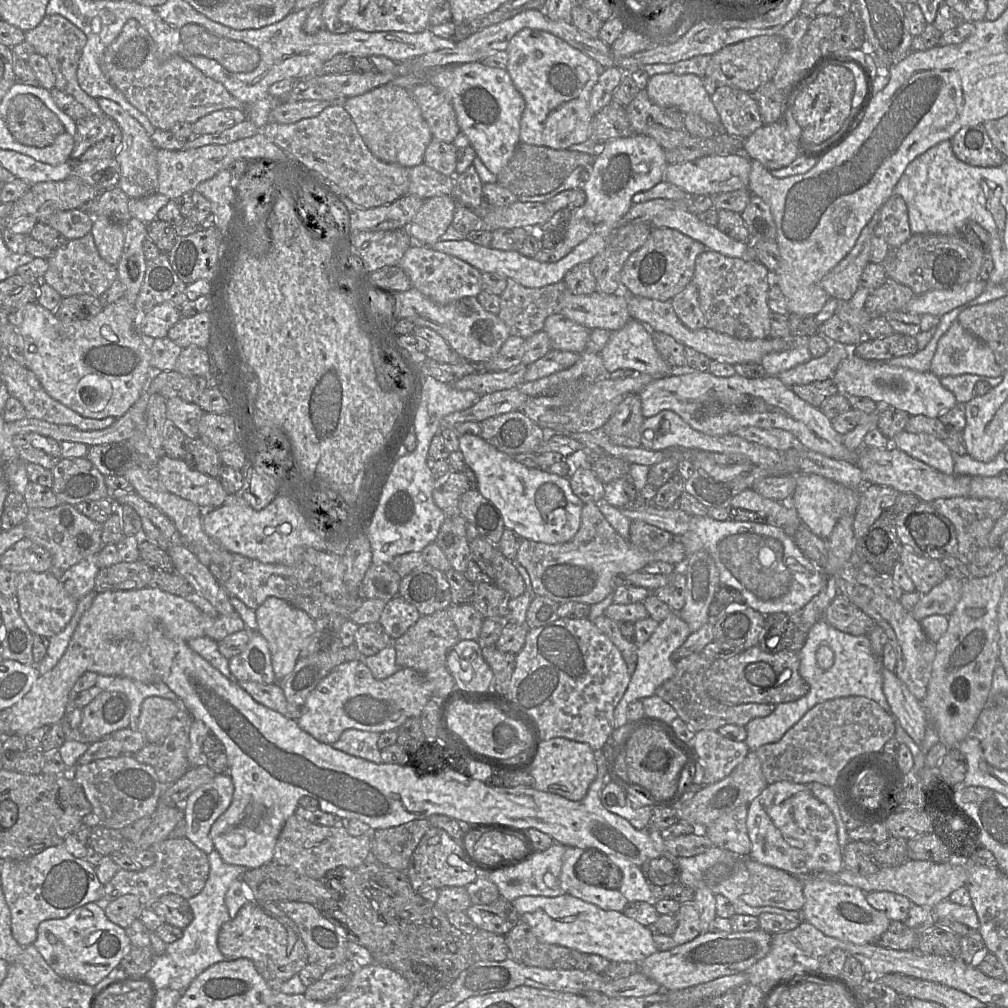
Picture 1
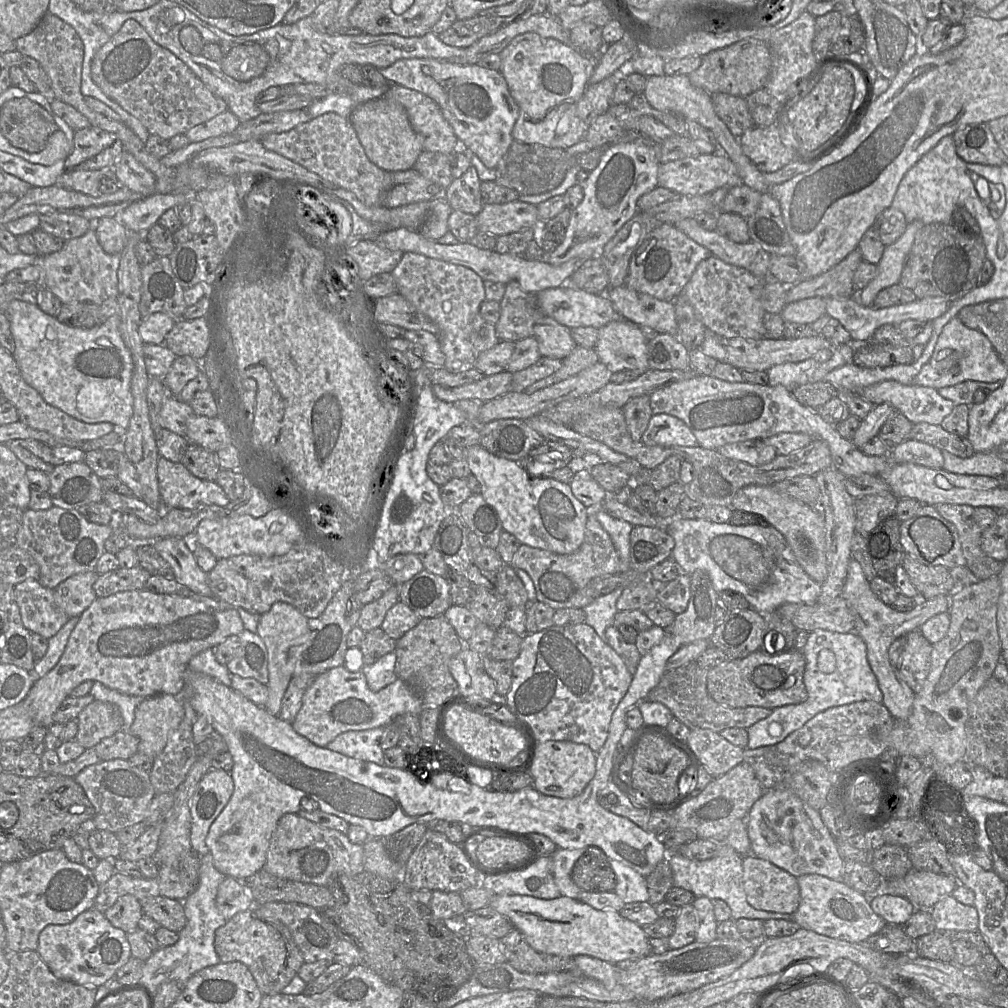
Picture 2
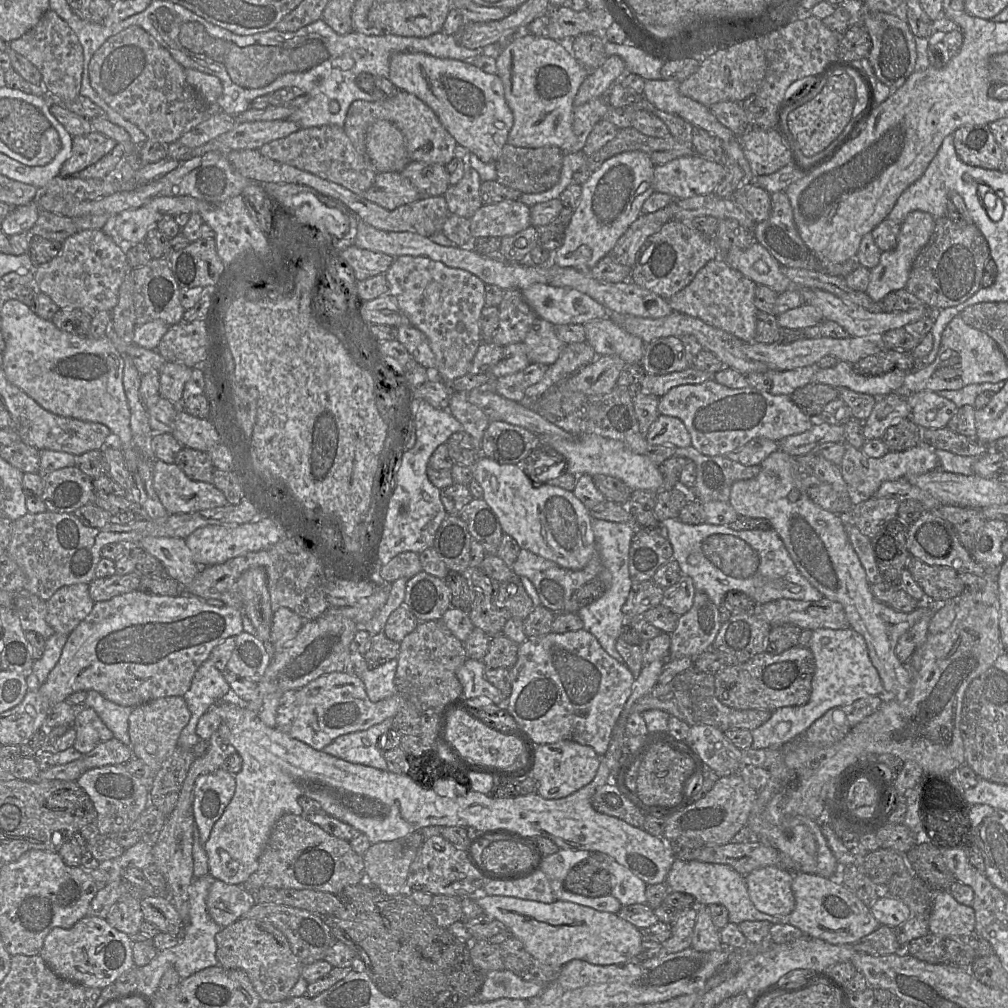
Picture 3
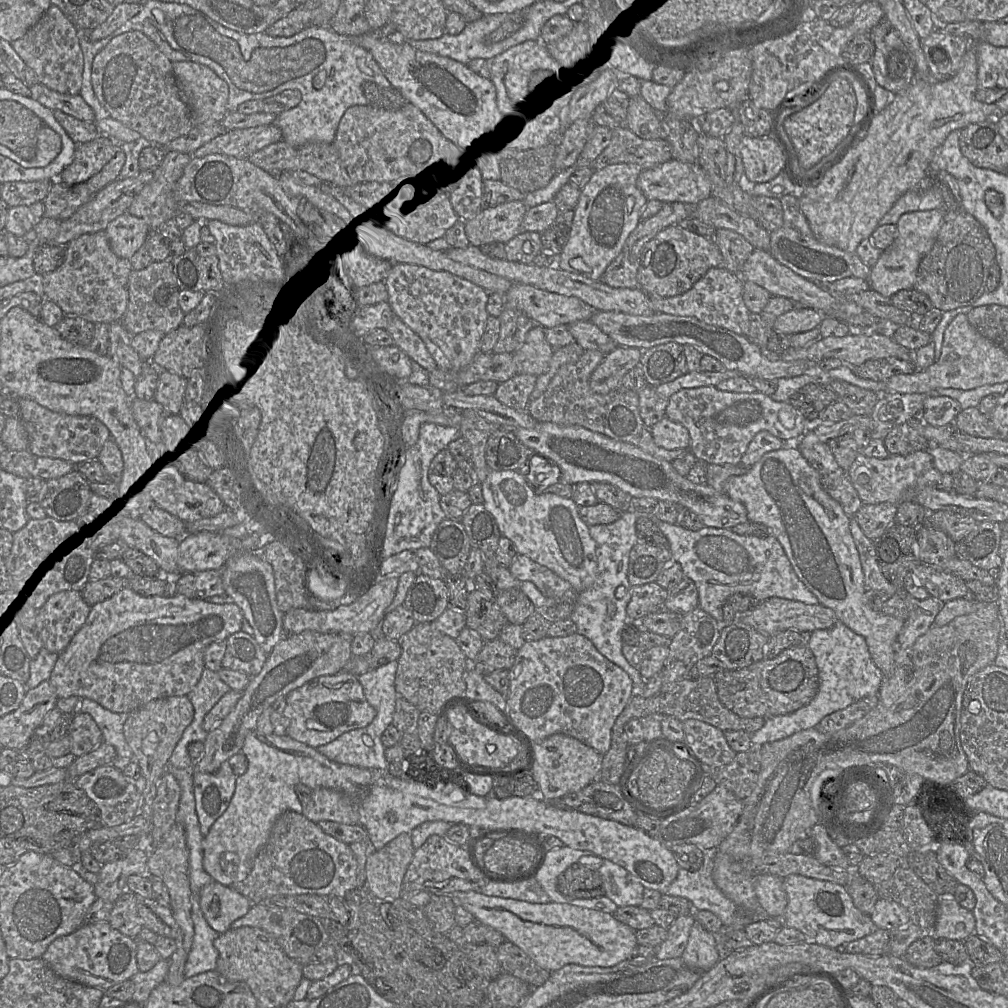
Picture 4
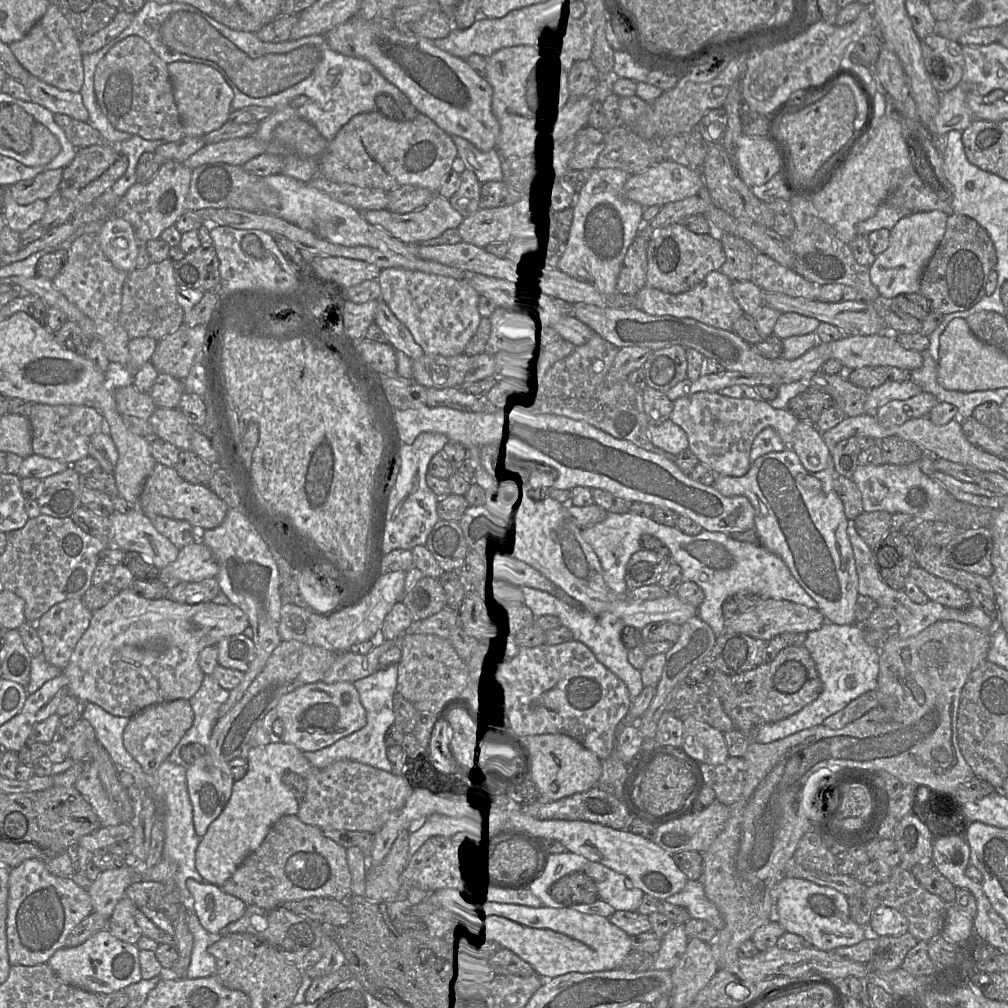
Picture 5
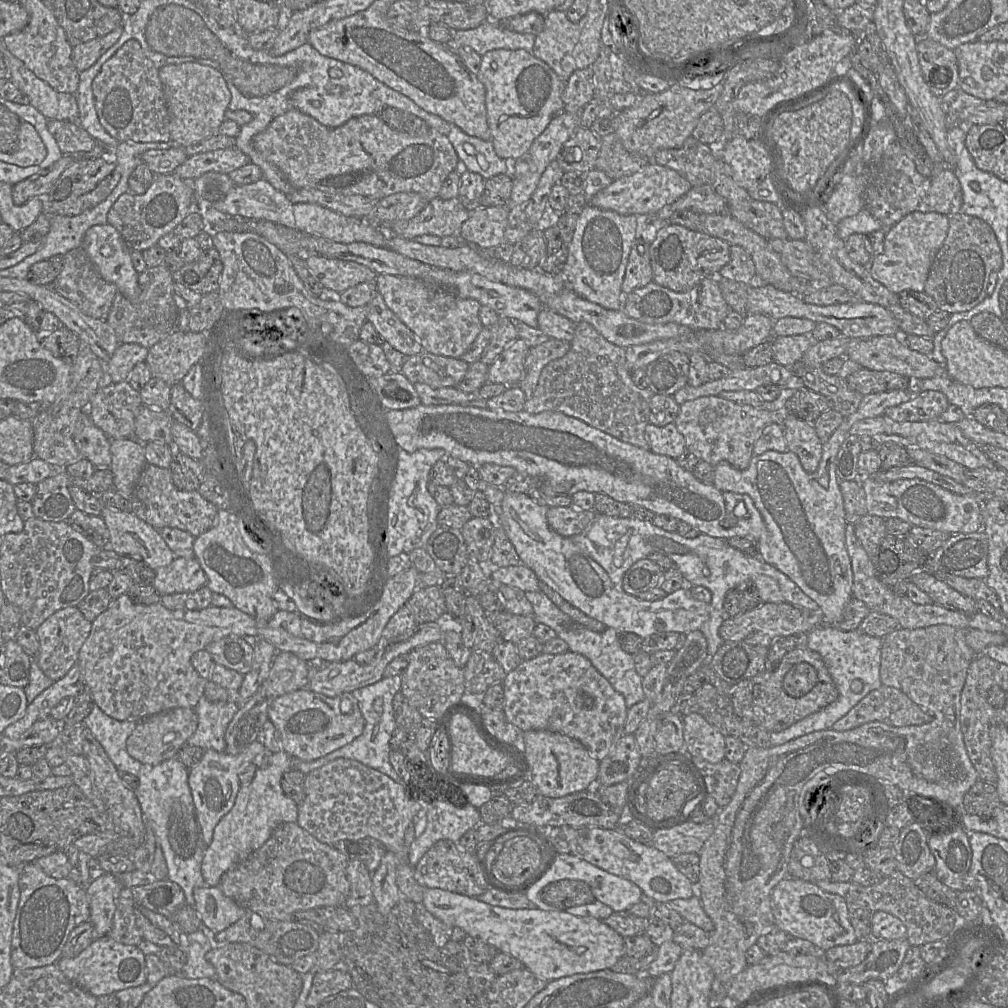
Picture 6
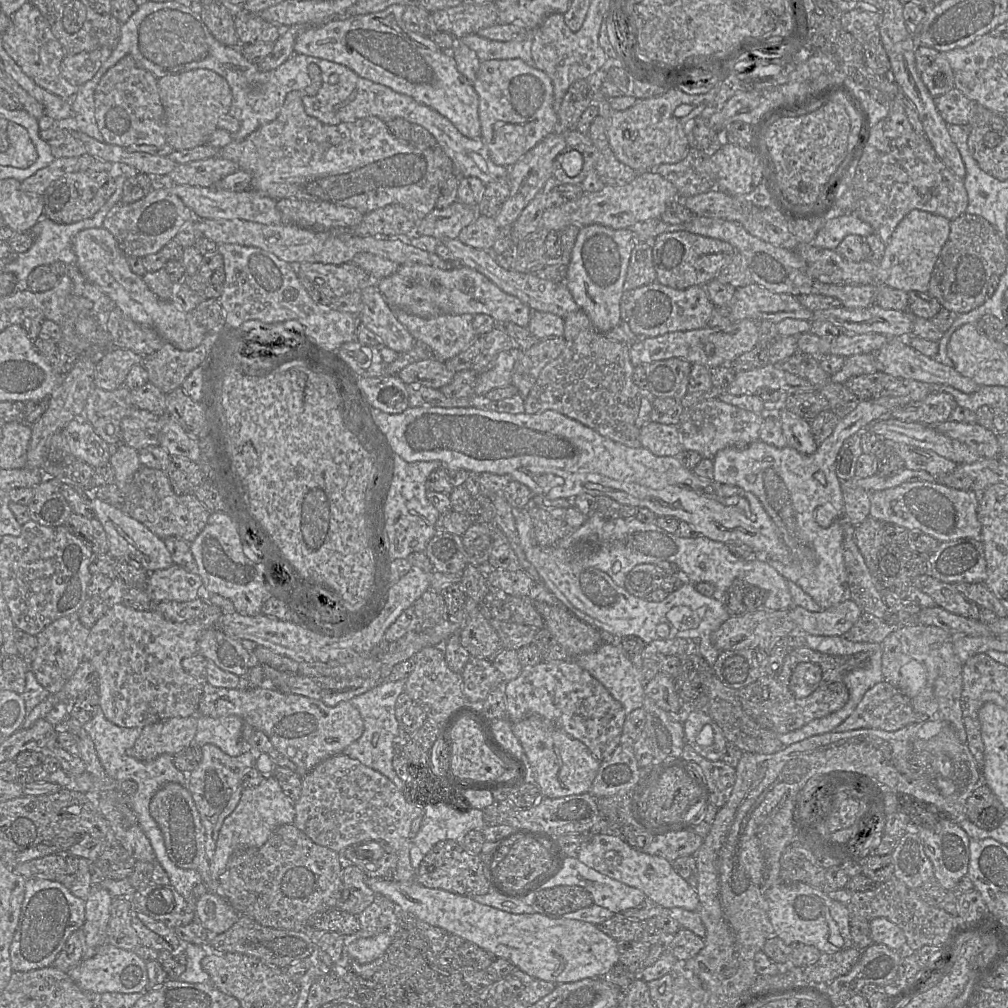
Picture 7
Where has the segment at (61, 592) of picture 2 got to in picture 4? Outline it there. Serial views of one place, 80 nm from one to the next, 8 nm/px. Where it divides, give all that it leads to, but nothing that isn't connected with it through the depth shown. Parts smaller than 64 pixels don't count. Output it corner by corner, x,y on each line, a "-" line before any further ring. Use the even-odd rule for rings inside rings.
81,591
59,594
40,614
37,634
49,652
60,654
86,622
91,611

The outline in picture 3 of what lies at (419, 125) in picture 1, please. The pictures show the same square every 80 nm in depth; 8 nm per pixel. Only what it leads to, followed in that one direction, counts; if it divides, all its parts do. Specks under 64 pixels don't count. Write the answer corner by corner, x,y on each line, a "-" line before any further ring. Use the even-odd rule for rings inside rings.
387,120
371,124
365,136
370,162
376,172
401,172
410,162
401,131

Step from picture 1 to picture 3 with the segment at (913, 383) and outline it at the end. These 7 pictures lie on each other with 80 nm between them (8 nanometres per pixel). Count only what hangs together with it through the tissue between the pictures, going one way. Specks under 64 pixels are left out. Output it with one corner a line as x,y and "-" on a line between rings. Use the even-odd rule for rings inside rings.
925,390
904,395
911,409
911,419
923,430
946,427
958,410
954,402
938,392

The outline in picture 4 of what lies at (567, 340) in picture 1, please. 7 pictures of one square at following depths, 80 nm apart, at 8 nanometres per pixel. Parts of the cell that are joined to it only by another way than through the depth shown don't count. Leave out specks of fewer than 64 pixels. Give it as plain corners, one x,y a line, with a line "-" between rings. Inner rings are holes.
535,324
521,347
513,353
516,374
540,376
548,370
554,349
546,341
544,329

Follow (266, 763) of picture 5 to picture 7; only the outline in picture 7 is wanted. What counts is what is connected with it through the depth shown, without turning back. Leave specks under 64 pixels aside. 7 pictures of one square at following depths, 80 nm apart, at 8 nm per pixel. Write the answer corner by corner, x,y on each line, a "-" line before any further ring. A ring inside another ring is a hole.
273,775
265,776
258,786
243,789
236,808
224,820
219,831
215,853
209,861
213,878
219,878
233,853
247,848
260,848
277,828
292,824
295,819
294,805

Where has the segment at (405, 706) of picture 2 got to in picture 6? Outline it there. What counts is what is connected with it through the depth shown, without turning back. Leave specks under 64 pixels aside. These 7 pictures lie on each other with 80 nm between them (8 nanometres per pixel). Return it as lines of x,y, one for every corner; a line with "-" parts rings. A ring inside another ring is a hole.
308,688
274,699
268,708
268,719
280,734
282,750
304,761
316,760
349,744
362,734
365,726
364,717
352,693
328,697

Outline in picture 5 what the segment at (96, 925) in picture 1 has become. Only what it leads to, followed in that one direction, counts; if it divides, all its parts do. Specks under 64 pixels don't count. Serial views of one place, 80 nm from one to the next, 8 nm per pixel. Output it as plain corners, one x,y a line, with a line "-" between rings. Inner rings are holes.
105,928
79,946
58,949
47,964
61,981
98,995
105,995
123,990
142,979
139,952
136,944
114,937

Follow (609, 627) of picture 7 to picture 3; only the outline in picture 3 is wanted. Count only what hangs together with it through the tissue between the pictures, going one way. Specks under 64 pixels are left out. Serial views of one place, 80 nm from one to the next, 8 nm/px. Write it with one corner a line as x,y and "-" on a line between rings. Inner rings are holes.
478,455
472,473
483,490
483,500
497,516
503,533
513,537
521,549
529,550
569,570
580,570
588,564
595,553
592,518
589,509
572,491
548,483
534,484
518,465
500,464
483,455

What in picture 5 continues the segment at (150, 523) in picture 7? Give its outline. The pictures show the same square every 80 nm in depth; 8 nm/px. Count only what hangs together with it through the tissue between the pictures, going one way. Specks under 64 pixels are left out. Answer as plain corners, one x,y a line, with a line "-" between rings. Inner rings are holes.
156,463
147,477
137,508
150,519
156,516
189,522
199,532
218,527
225,519
229,507
207,485
191,484
182,479
173,467

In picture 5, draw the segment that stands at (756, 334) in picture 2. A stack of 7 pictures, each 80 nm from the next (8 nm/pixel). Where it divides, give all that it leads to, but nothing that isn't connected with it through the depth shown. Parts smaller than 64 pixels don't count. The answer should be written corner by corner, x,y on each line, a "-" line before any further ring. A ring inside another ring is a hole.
720,270
710,272
692,289
670,294
645,285
632,297
632,306
654,316
670,315
679,318
692,318
706,325
730,331
735,321
744,313
731,291
732,281

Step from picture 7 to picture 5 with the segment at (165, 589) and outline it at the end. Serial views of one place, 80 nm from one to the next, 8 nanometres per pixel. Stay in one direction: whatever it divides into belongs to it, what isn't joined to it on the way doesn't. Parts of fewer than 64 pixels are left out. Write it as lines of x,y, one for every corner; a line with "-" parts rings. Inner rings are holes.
200,540
182,549
174,562
160,570
159,580
167,585
178,582
200,582
217,577
218,564
211,550

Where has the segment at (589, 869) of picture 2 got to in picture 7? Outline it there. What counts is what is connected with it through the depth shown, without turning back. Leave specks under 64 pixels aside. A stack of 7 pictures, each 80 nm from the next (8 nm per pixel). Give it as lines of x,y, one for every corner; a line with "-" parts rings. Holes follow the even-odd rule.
559,885
536,892
535,913
561,917
593,904
590,893
576,885

